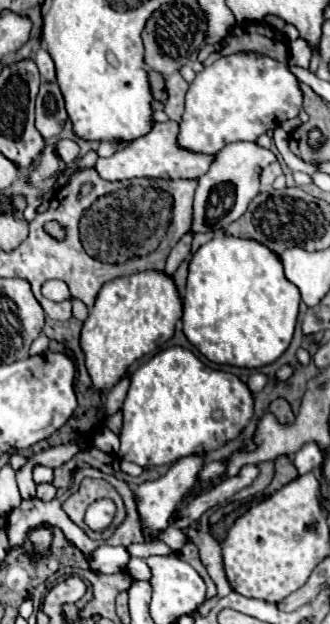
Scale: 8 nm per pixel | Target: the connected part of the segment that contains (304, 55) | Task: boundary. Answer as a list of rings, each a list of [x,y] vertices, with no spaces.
[[[297,39],[291,43],[291,53],[289,53],[289,65],[297,65],[303,69],[309,69],[309,61],[311,61],[311,49],[305,43],[305,39]]]

